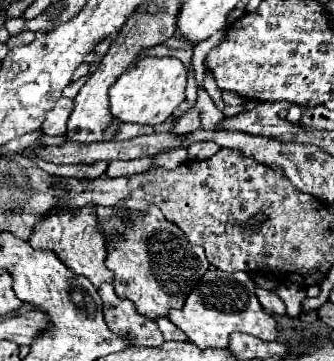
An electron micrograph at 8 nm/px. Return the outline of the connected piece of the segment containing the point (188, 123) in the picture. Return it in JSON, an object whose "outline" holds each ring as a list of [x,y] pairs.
{"outline":[[[191,107],[179,119],[175,119],[171,131],[175,135],[187,135],[187,133],[197,131],[199,127],[201,127],[201,123],[199,123],[199,109],[197,107]]]}

